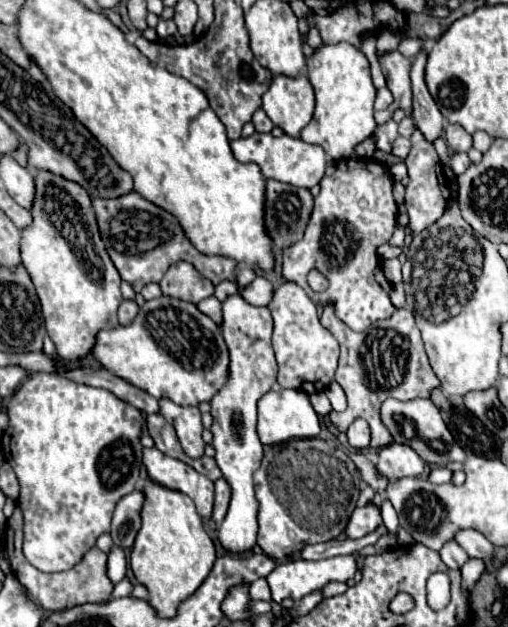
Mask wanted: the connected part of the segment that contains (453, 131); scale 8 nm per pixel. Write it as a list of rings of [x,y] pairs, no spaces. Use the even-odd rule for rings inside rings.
[[[446,125],[444,139],[452,151],[468,151],[472,147],[472,135],[460,125]]]

